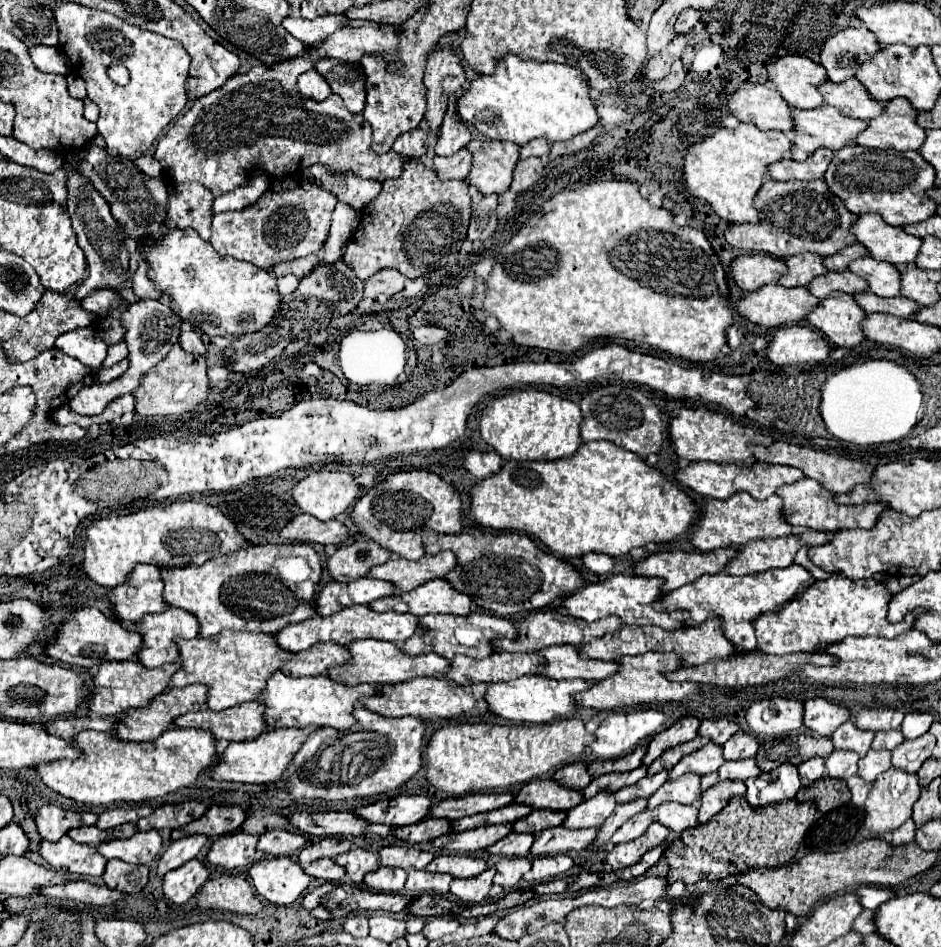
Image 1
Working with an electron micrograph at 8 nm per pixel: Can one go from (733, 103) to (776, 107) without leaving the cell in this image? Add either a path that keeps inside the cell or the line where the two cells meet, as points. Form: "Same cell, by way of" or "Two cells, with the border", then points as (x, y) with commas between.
Same cell, by way of (755, 108)

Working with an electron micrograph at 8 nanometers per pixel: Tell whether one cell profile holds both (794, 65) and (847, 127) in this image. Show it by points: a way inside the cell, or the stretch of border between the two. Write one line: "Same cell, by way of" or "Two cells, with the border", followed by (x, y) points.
Two cells, with the border (792, 108), (796, 107), (802, 110), (809, 110), (814, 109), (815, 107), (826, 105)

